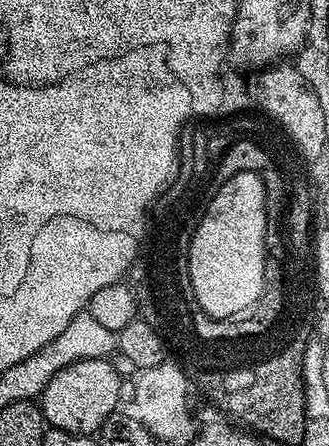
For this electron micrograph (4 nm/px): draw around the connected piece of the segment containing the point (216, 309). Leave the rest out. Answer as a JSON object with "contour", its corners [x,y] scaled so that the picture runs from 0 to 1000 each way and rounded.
{"contour":[[[742,383],[720,386],[717,395],[705,395],[687,413],[669,424],[635,437],[638,455],[620,462],[614,471],[614,489],[602,498],[602,507],[590,516],[590,527],[581,531],[574,596],[578,621],[587,626],[590,659],[596,673],[605,677],[608,691],[632,706],[632,711],[653,717],[675,717],[675,713],[699,713],[708,704],[729,704],[736,709],[748,702],[745,695],[760,684],[781,679],[799,666],[799,641],[805,637],[805,596],[809,596],[809,552],[805,552],[805,520],[809,520],[809,439],[805,417],[796,410],[793,397],[778,386]]]}

